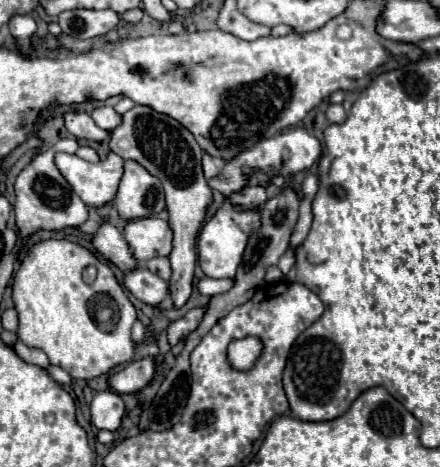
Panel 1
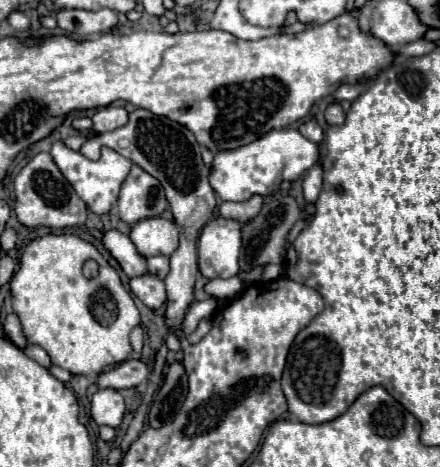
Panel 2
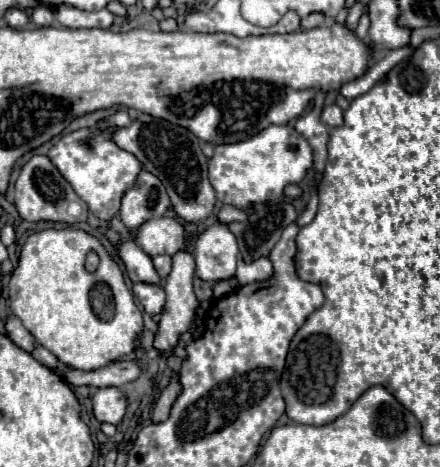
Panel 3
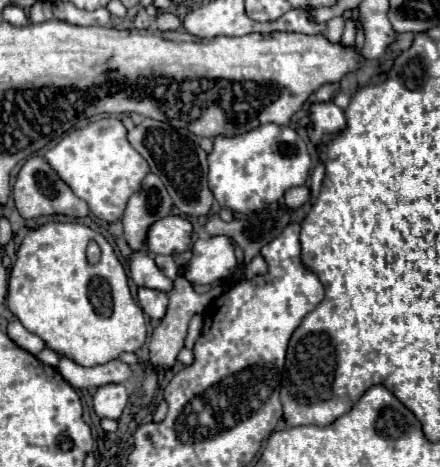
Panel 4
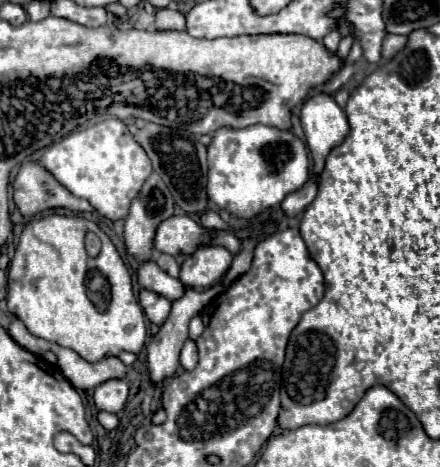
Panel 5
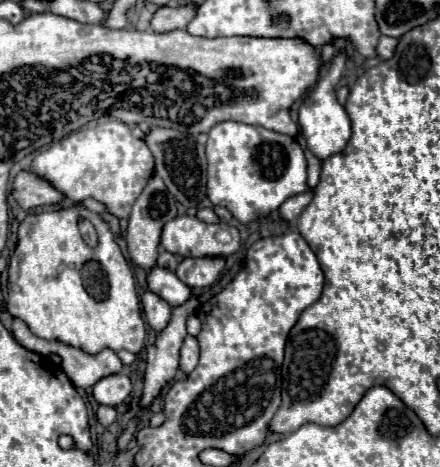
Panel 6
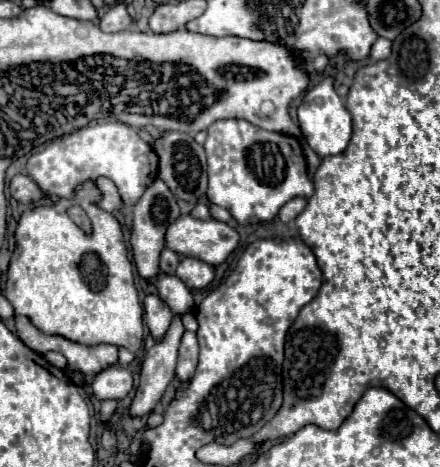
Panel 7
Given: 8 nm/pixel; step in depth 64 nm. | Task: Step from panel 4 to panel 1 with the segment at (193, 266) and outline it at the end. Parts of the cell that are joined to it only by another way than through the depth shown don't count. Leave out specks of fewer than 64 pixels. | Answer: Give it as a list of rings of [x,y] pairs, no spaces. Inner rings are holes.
[[[224,198],[214,216],[202,226],[198,234],[198,264],[202,272],[210,278],[234,278],[244,248],[248,244],[248,236],[252,236],[256,228],[260,228],[260,212],[244,210],[232,204],[230,198]]]

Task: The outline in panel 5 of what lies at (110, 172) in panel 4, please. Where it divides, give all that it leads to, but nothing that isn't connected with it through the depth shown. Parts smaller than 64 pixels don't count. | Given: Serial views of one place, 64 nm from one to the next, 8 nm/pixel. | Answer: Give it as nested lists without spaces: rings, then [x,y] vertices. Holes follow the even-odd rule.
[[[108,118],[84,130],[70,132],[58,144],[48,148],[40,162],[62,186],[66,186],[74,196],[88,200],[92,208],[108,220],[126,218],[132,198],[152,174],[152,164],[146,152],[134,142],[120,118]]]

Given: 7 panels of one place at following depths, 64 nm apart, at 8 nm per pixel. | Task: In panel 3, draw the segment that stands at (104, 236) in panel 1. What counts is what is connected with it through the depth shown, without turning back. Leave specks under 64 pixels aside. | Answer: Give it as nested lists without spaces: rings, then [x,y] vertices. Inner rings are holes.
[[[134,240],[118,242],[118,256],[122,258],[126,272],[132,282],[150,282],[160,284],[160,276],[152,266],[152,258],[142,252],[142,248]]]

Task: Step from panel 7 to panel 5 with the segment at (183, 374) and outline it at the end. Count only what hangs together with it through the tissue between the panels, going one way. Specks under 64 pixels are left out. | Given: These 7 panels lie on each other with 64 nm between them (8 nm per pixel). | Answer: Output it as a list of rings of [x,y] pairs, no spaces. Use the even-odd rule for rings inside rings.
[[[188,340],[182,348],[182,354],[180,354],[180,364],[186,368],[186,370],[192,370],[198,362],[198,354],[196,354],[196,344],[192,340]]]

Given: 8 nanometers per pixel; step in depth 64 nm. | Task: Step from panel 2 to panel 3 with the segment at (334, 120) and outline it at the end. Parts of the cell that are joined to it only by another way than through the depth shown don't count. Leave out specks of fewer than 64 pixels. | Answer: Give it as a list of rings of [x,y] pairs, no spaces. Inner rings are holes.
[[[336,104],[326,106],[326,108],[322,110],[322,122],[324,122],[326,126],[330,126],[330,128],[340,126],[340,124],[344,122],[344,112],[342,112],[340,106],[336,106]]]

